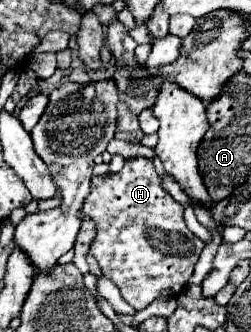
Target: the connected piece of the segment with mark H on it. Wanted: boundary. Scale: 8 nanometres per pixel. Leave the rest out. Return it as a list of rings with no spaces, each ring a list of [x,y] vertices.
[[[126,159],[124,167],[112,175],[92,177],[92,191],[84,199],[82,213],[92,219],[96,237],[90,253],[136,311],[148,307],[158,297],[176,297],[186,287],[196,259],[204,247],[184,223],[184,207],[164,191],[150,159]]]

